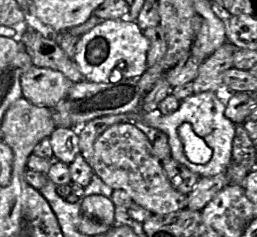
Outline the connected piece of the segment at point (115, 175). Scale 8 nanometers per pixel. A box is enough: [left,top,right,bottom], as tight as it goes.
[92,123,187,214]

